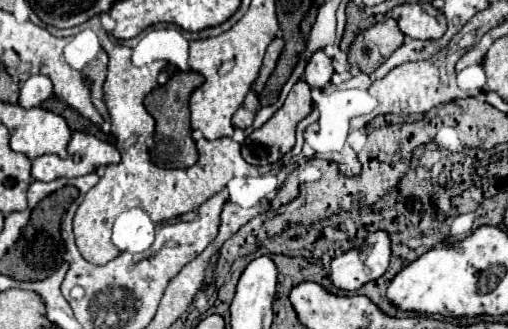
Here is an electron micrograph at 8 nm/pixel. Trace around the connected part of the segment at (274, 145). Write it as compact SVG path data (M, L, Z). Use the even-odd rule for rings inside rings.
M299 81L293 85L285 105L259 129L255 129L243 143L241 147L241 153L243 153L243 159L251 165L269 165L269 163L277 163L285 153L289 153L293 147L295 147L295 127L299 121L303 121L313 109L313 103L311 103L311 89L305 81Z

